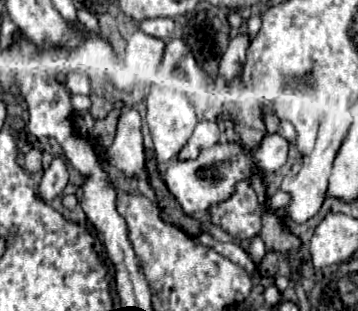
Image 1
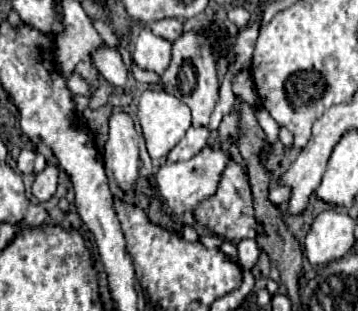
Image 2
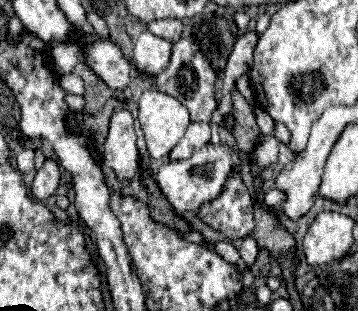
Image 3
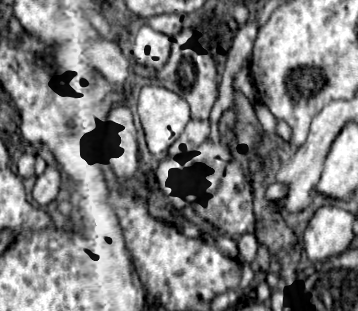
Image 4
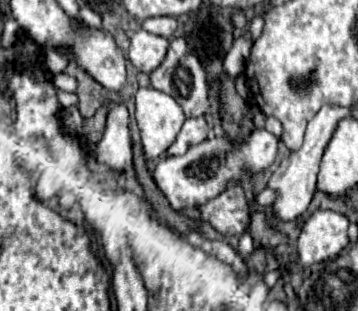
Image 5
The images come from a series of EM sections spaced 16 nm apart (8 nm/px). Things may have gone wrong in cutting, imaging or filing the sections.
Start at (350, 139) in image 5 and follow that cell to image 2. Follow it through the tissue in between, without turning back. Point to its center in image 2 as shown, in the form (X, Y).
(348, 170)

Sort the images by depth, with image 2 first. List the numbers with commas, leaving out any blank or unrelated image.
2, 4, 3, 1, 5

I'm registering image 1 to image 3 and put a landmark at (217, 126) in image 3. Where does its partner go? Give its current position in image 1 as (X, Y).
(225, 127)

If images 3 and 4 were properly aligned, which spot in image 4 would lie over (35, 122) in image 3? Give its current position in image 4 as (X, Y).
(36, 127)

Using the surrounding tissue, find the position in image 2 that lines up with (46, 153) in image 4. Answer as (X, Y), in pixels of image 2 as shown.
(45, 148)

